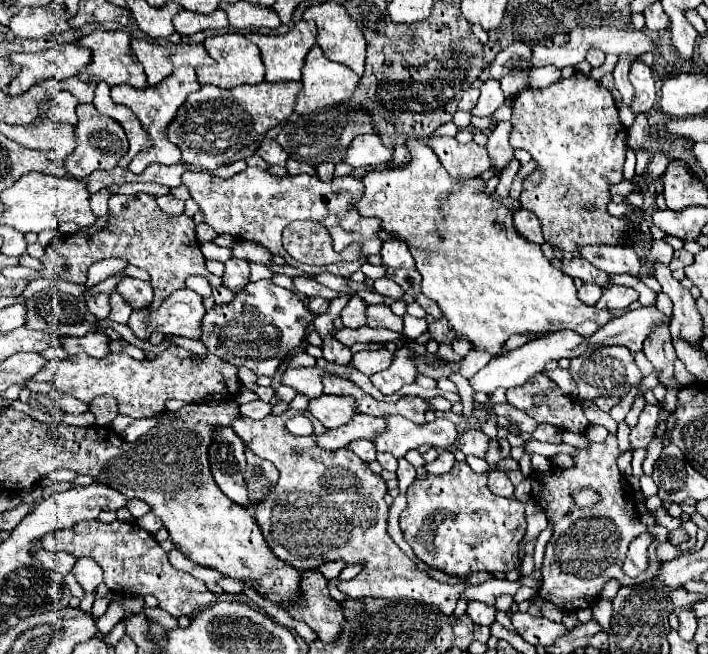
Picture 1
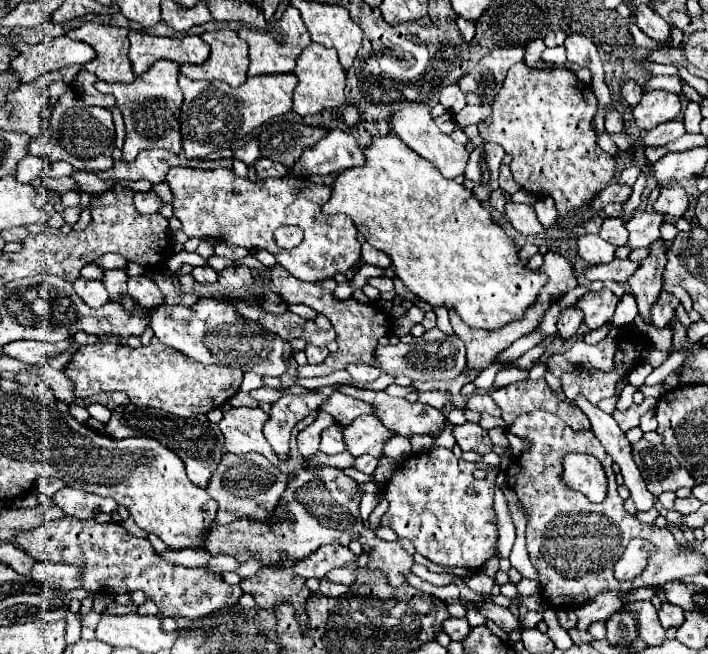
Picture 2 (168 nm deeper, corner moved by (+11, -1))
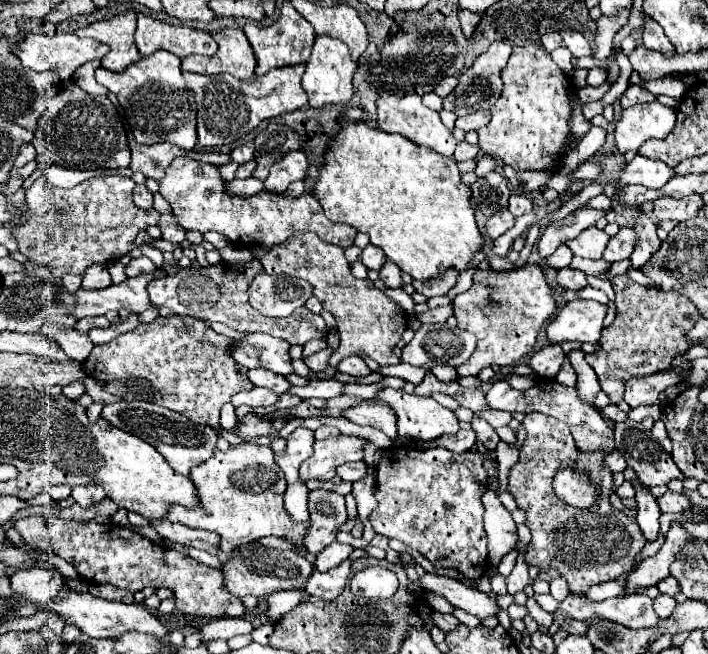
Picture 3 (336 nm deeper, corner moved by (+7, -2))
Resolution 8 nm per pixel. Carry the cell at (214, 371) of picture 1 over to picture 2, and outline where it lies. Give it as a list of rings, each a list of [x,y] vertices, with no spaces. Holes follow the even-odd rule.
[[[156,336],[148,346],[130,348],[122,344],[98,342],[94,346],[80,346],[64,368],[64,374],[74,382],[74,396],[86,398],[100,392],[126,392],[134,406],[150,406],[170,412],[174,416],[190,418],[220,408],[234,396],[242,384],[242,370],[224,366],[204,366],[182,352],[160,344]]]

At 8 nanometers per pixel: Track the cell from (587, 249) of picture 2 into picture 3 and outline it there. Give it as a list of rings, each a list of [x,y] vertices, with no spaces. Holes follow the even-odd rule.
[[[588,227],[576,239],[570,239],[566,245],[572,249],[574,255],[580,255],[580,257],[586,257],[586,259],[600,259],[608,239],[610,237],[602,229]]]

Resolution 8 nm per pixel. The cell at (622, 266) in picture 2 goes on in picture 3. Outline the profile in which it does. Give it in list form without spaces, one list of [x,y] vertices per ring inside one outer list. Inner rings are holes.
[[[564,267],[558,271],[558,277],[556,277],[558,285],[566,291],[580,291],[584,289],[584,273],[580,271],[574,271],[570,267]]]

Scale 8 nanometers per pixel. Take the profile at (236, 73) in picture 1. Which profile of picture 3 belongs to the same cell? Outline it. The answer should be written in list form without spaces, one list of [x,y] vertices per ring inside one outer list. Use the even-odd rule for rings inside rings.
[[[222,29],[214,33],[218,43],[218,51],[212,57],[188,55],[182,59],[182,71],[200,73],[200,75],[216,75],[216,73],[232,73],[238,79],[248,79],[254,75],[256,59],[254,51],[240,29]]]

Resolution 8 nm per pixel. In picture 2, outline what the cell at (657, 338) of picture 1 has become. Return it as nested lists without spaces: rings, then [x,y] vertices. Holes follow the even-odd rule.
[[[656,240],[650,246],[650,256],[628,278],[628,284],[632,288],[632,294],[636,298],[644,322],[650,322],[650,308],[652,304],[656,304],[656,296],[660,296],[662,272],[666,262],[668,262],[668,254],[664,250],[664,240]]]

